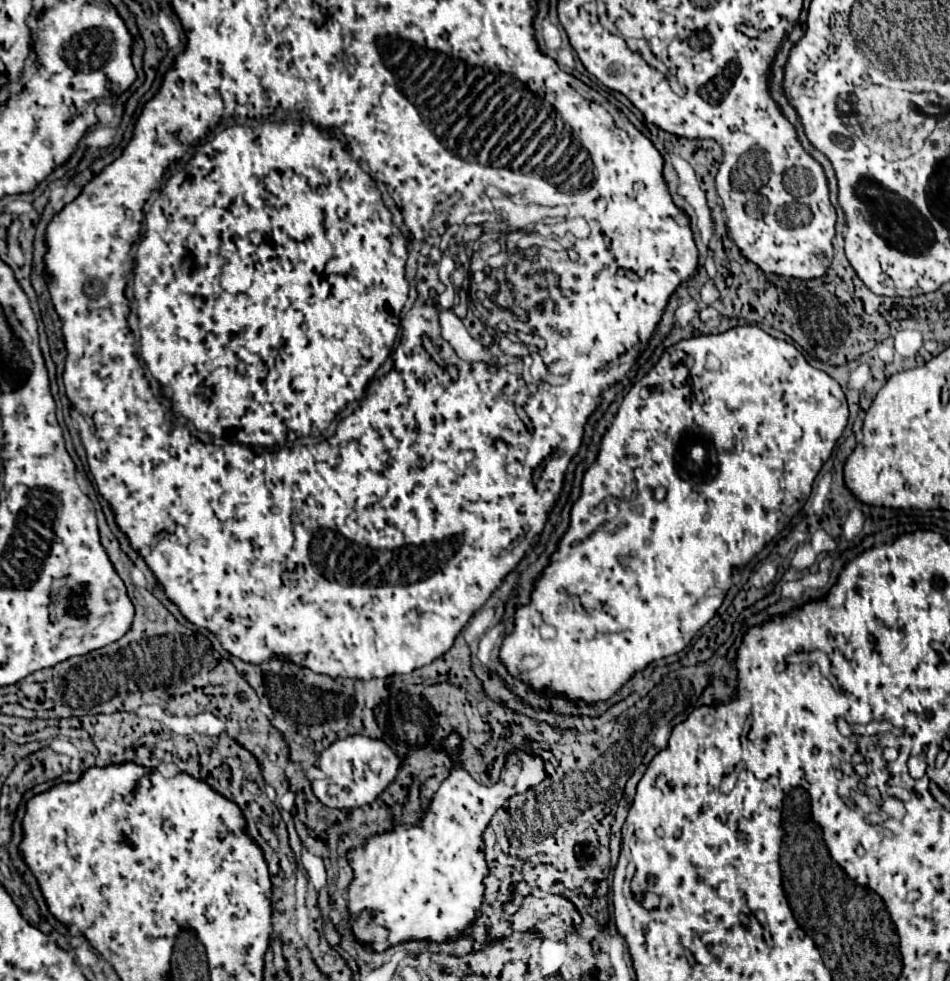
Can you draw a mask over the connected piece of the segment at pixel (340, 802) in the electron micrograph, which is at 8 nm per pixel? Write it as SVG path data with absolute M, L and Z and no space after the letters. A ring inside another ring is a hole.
M351 735L347 739L341 739L327 747L317 767L327 775L325 781L313 781L313 793L321 803L327 807L337 809L351 809L351 807L363 807L373 801L373 797L379 797L381 791L395 779L397 769L403 765L405 757L398 755L381 739L371 739L365 735Z

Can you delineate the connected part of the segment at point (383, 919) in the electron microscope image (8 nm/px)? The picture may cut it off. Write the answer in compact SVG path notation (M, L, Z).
M457 731L441 739L435 749L451 757L451 773L441 783L419 825L393 827L387 833L367 839L363 847L349 851L355 873L355 881L347 889L349 909L373 909L377 923L389 927L389 937L373 943L375 951L407 939L447 941L469 933L473 921L479 917L479 905L485 893L483 877L489 873L481 851L481 833L507 799L529 791L545 779L545 765L539 755L513 751L509 775L501 775L495 787L483 787L459 763L461 735Z

